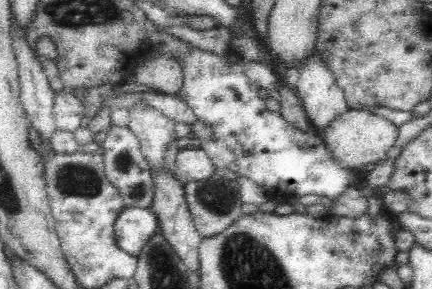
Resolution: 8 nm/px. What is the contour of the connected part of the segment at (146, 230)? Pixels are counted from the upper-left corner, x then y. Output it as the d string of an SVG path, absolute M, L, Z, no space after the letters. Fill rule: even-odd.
M125 207L117 216L114 226L118 247L137 257L141 248L160 229L158 217L150 207Z

